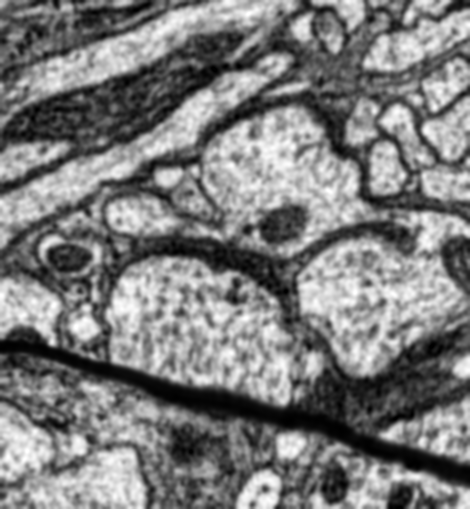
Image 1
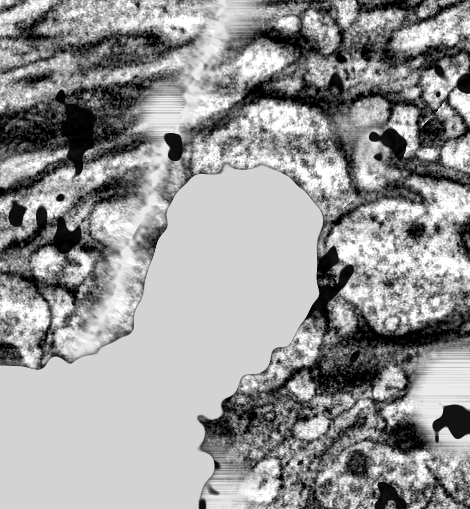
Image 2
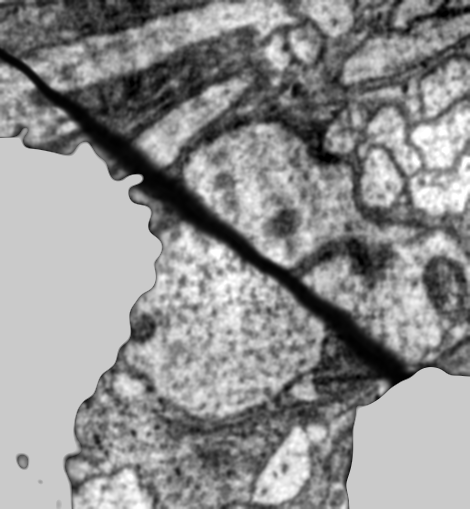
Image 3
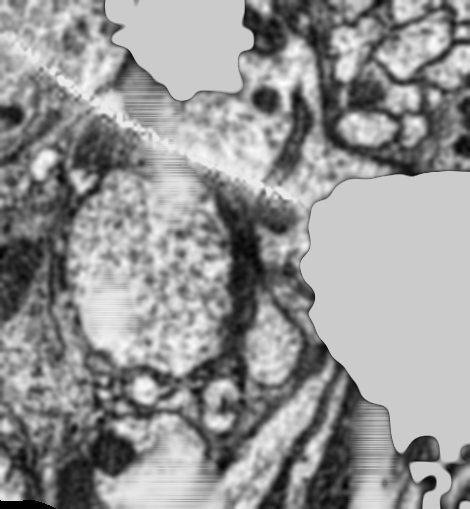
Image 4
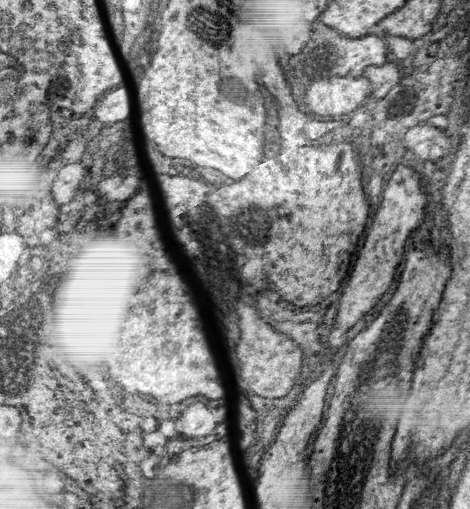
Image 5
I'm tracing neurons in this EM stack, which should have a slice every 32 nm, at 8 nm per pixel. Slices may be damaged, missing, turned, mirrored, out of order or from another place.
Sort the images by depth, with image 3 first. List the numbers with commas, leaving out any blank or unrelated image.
3, 1, 2, 4, 5

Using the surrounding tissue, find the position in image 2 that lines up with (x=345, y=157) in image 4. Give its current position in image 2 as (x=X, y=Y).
(x=339, y=172)

